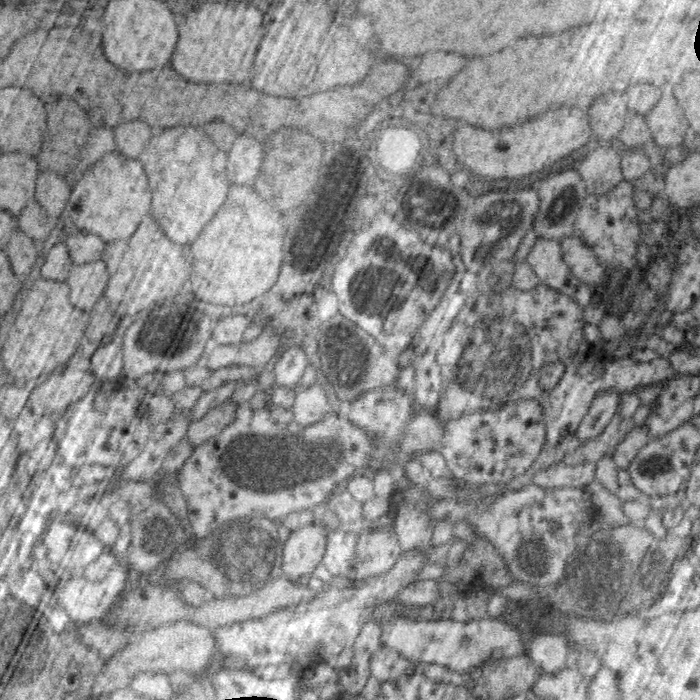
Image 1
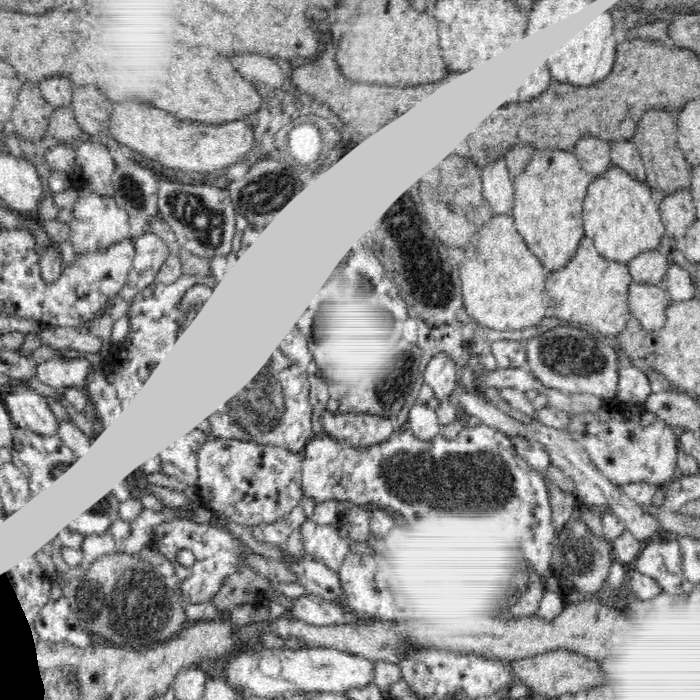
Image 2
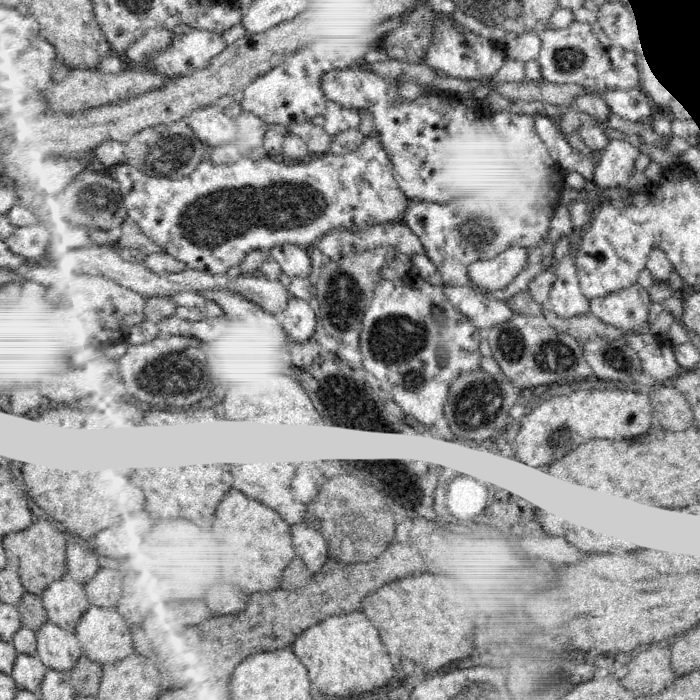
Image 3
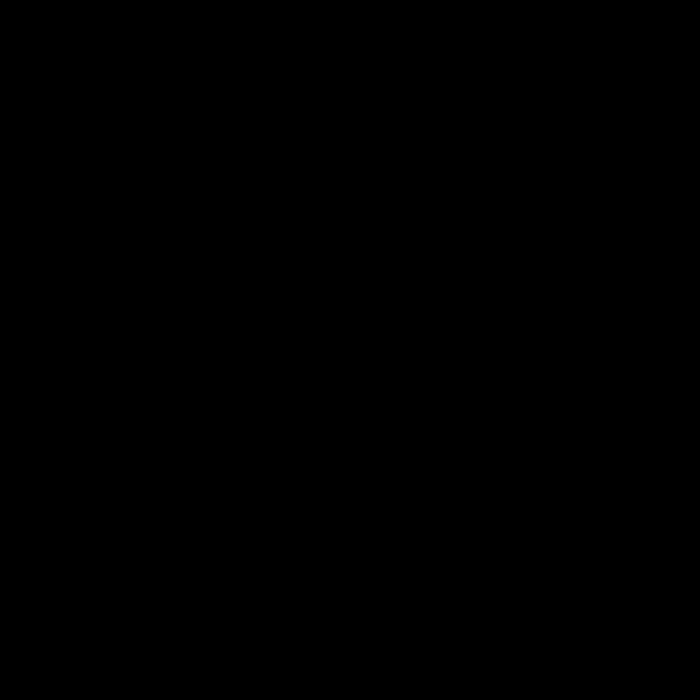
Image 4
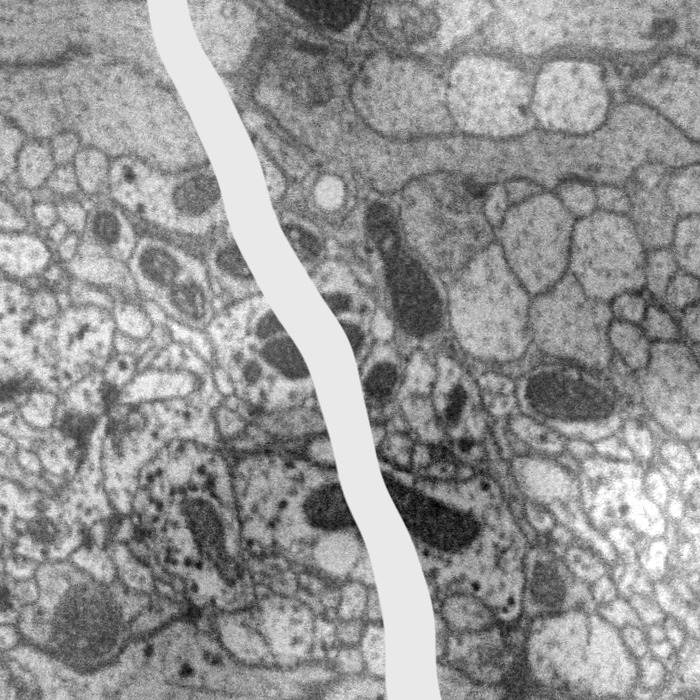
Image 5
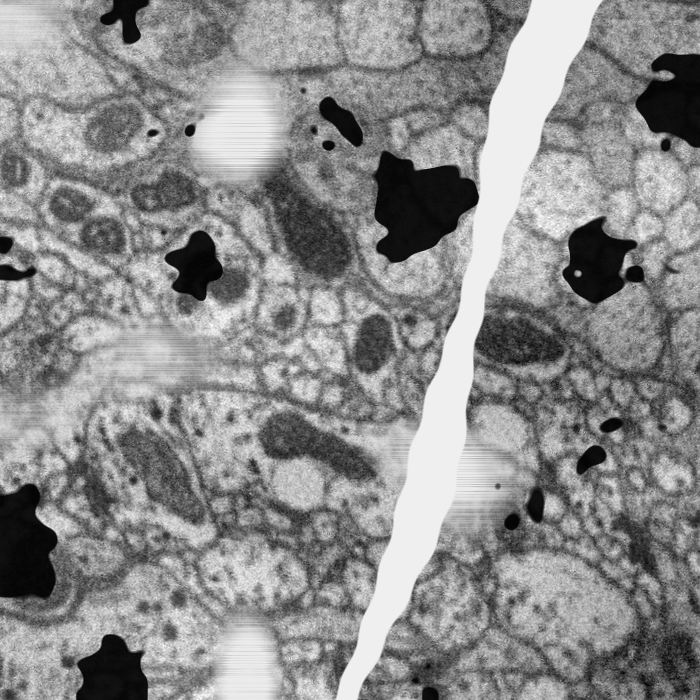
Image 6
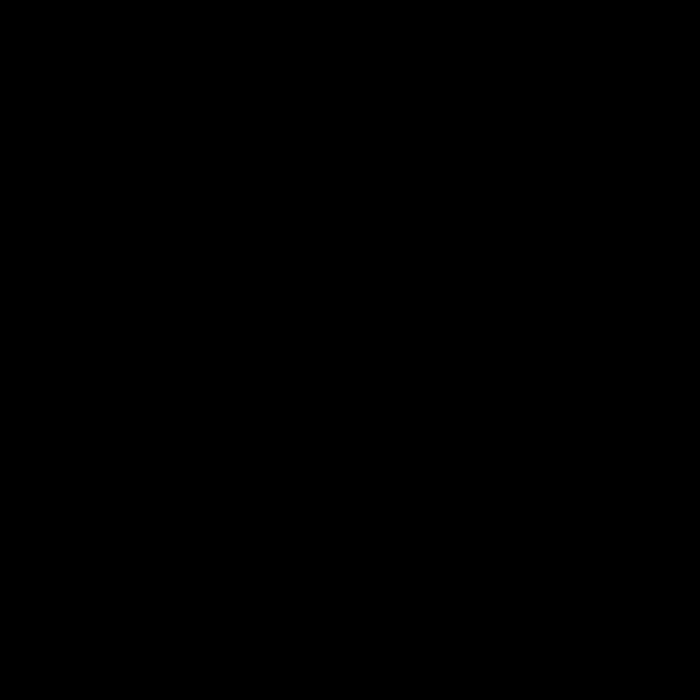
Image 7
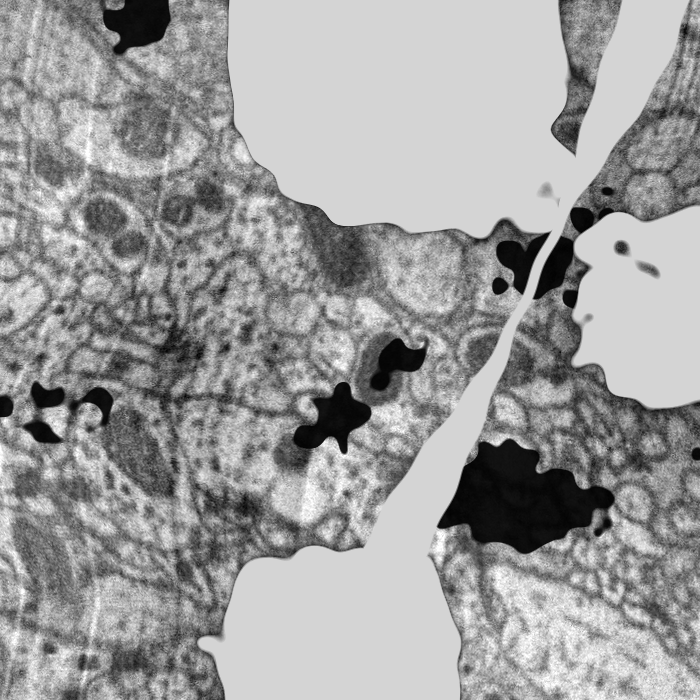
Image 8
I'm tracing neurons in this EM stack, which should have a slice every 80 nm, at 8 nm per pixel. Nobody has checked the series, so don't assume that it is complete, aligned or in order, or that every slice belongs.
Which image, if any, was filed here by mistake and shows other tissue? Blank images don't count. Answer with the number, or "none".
none

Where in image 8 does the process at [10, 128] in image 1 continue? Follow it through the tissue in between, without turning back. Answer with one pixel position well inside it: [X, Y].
[659, 145]

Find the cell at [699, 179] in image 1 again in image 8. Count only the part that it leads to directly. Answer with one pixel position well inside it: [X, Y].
[0, 230]

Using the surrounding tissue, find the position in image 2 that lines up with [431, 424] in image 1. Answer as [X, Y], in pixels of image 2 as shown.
[313, 462]

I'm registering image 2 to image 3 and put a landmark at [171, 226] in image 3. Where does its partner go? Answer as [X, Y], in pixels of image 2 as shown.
[519, 493]

